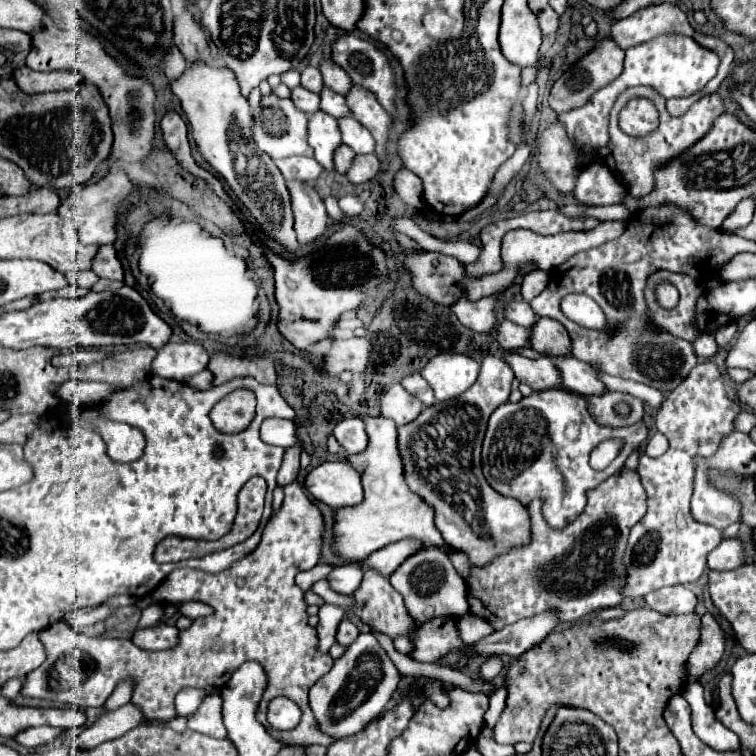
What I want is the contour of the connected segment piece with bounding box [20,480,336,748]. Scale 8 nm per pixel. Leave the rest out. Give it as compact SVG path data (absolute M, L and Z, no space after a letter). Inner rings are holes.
M294 480L292 484L288 484L284 488L282 508L266 524L262 542L258 544L258 548L252 554L244 556L242 560L236 560L230 568L216 572L216 574L210 574L204 570L194 570L194 568L178 568L178 570L170 572L168 578L163 580L152 592L152 598L162 604L202 600L214 608L214 616L196 618L188 630L180 632L180 644L174 650L154 652L154 650L142 650L124 638L106 638L106 636L90 638L80 632L74 632L70 626L54 622L52 626L38 632L40 642L46 650L46 662L42 662L36 670L26 674L20 694L26 698L42 698L42 700L52 700L52 702L60 702L60 704L72 704L80 710L86 710L92 706L102 706L108 700L108 696L112 694L112 690L116 688L118 680L134 678L136 686L134 686L132 702L144 710L148 720L170 722L178 716L176 708L174 708L174 696L182 688L188 688L188 686L190 688L206 688L210 684L214 688L222 688L226 684L226 678L230 680L234 670L238 670L246 660L258 660L258 662L262 662L262 666L268 674L268 688L266 688L260 708L258 708L258 720L264 726L268 726L266 710L268 710L270 700L276 696L286 696L300 706L302 720L292 730L276 730L274 736L286 746L306 748L310 744L320 744L320 746L334 744L336 740L320 730L318 720L308 706L308 690L310 690L312 682L316 682L316 678L322 678L322 674L326 674L332 668L334 660L328 652L318 650L316 628L308 626L308 614L306 614L308 604L304 602L304 592L294 584L294 576L298 572L310 570L320 562L322 534L324 534L324 518L322 518L320 508L316 504L312 504L312 500L306 496L302 484L298 480Z

